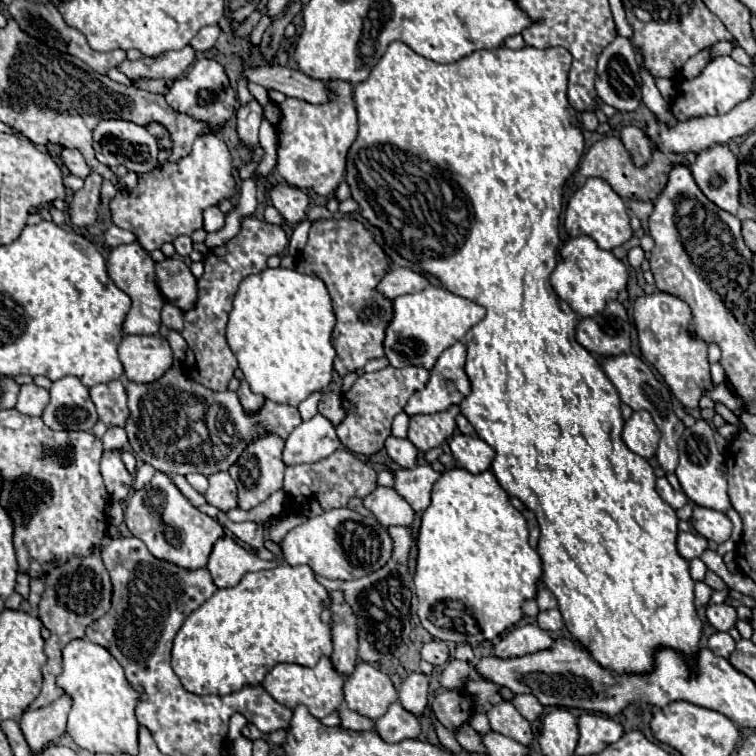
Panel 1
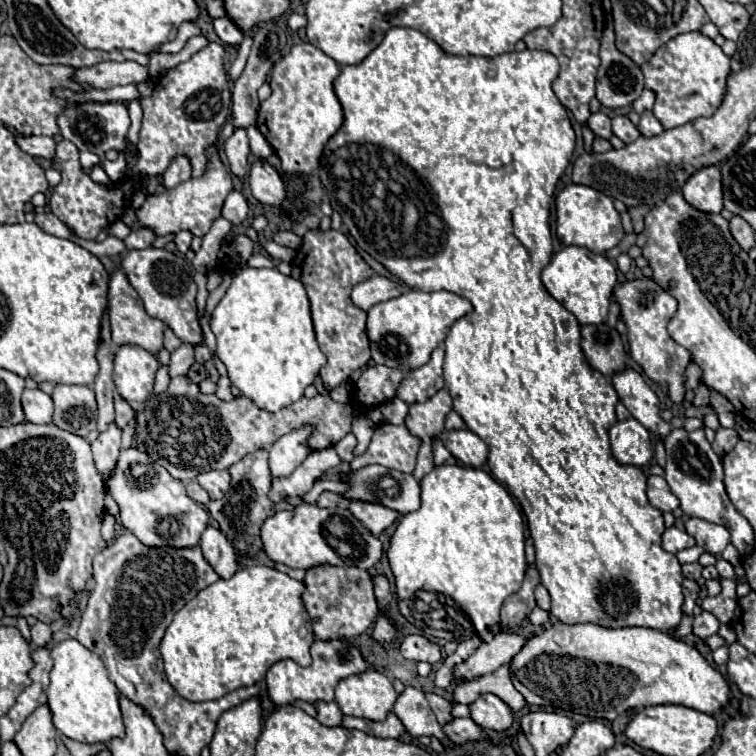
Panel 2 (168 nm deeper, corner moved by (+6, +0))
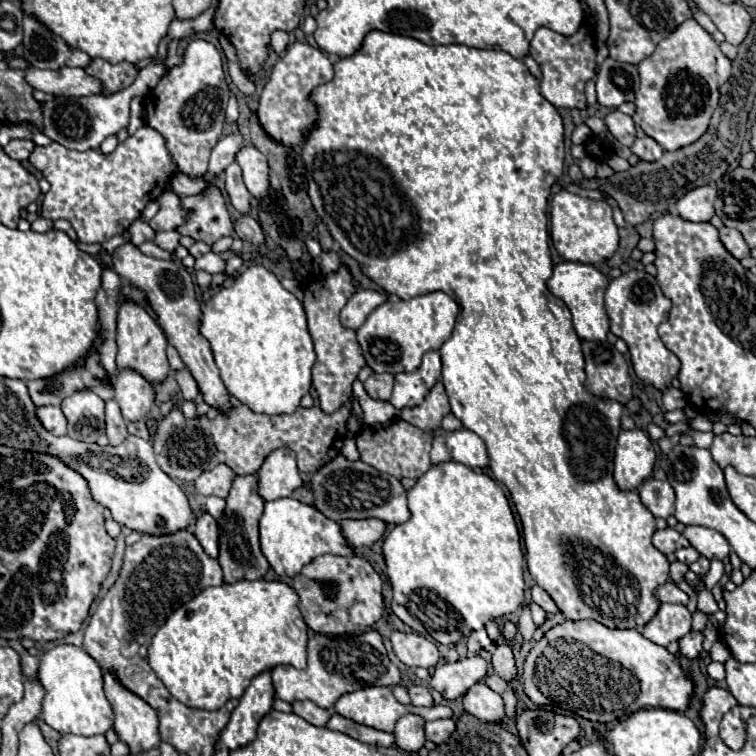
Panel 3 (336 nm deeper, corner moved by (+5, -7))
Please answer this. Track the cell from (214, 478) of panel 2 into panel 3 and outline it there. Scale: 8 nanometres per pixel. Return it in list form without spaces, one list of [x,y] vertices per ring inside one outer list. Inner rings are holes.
[[[218,464],[216,468],[206,470],[196,478],[196,482],[194,482],[196,484],[196,492],[200,492],[202,496],[212,496],[214,494],[214,496],[226,498],[234,476],[236,474],[226,464]]]

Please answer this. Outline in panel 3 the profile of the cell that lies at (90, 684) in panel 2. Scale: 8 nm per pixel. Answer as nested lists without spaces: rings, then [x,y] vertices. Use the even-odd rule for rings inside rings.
[[[58,644],[46,650],[40,658],[38,680],[46,690],[42,700],[42,720],[54,730],[64,734],[96,736],[112,728],[114,712],[102,688],[102,668],[84,648]]]

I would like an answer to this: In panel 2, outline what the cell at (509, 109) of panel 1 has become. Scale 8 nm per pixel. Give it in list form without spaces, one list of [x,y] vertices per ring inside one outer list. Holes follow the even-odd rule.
[[[393,27],[387,31],[383,43],[359,65],[347,65],[341,69],[341,75],[335,79],[335,93],[341,101],[345,121],[343,127],[333,135],[323,151],[323,161],[319,169],[321,183],[327,189],[327,199],[331,207],[341,215],[349,233],[355,237],[361,249],[373,255],[383,263],[393,275],[405,281],[409,287],[427,292],[453,291],[459,297],[465,297],[473,303],[473,313],[457,321],[447,339],[445,339],[445,365],[443,375],[447,389],[453,397],[453,409],[461,415],[465,425],[479,435],[487,447],[488,470],[501,483],[507,485],[509,493],[519,501],[527,521],[529,531],[535,543],[537,567],[541,575],[541,585],[551,595],[551,613],[561,623],[595,623],[609,629],[619,627],[651,627],[663,633],[673,631],[681,623],[681,605],[683,605],[683,573],[675,555],[667,553],[661,547],[661,535],[665,531],[663,513],[655,509],[647,495],[647,475],[643,469],[633,465],[621,465],[609,447],[607,429],[617,421],[615,405],[619,401],[617,391],[605,375],[595,373],[587,363],[581,351],[581,333],[579,321],[569,313],[559,301],[555,301],[541,283],[541,271],[551,261],[551,229],[549,229],[549,211],[555,185],[563,171],[569,165],[569,159],[575,149],[575,131],[571,127],[567,109],[559,103],[553,93],[553,83],[559,75],[559,61],[547,51],[513,51],[499,57],[451,57],[435,45],[429,37],[415,29]]]

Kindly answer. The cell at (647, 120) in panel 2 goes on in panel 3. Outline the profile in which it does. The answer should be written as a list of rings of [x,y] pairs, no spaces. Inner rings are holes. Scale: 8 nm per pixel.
[[[650,136],[644,138],[636,138],[634,144],[630,146],[630,150],[644,162],[656,162],[662,158],[664,150],[660,148],[660,144],[656,144],[656,140],[652,140]]]

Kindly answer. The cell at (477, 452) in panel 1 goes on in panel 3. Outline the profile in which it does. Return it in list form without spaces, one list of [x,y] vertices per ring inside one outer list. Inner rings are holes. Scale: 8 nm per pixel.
[[[460,428],[460,430],[448,432],[446,446],[448,446],[448,452],[454,462],[466,464],[470,468],[486,468],[488,466],[486,444],[472,430]]]

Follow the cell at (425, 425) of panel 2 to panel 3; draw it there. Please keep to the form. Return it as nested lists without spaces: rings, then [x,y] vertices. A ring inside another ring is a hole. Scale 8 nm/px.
[[[438,380],[434,384],[434,388],[426,394],[424,402],[418,404],[418,406],[408,406],[408,408],[402,408],[402,414],[400,418],[418,426],[418,428],[424,428],[424,430],[436,430],[442,422],[442,418],[450,412],[450,404],[448,404],[448,396],[446,396],[446,390],[442,386],[442,382]]]

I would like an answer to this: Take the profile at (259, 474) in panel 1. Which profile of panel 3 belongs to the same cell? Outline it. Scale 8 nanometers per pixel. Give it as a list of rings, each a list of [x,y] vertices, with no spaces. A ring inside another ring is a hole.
[[[236,476],[226,498],[224,516],[218,518],[220,526],[220,554],[218,562],[224,570],[224,582],[234,584],[238,580],[262,580],[270,570],[268,560],[264,558],[260,544],[258,544],[258,520],[264,510],[264,500],[256,492],[256,476]]]

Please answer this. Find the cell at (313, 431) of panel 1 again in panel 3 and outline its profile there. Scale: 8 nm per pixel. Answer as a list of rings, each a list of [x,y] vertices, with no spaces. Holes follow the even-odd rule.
[[[278,448],[268,454],[258,470],[258,494],[268,500],[292,496],[302,486],[302,478],[296,466],[296,456],[288,448]]]

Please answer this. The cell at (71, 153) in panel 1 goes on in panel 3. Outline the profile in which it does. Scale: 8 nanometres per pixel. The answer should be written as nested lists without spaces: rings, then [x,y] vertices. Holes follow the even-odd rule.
[[[10,140],[6,146],[4,146],[4,152],[14,158],[14,160],[26,160],[30,156],[34,148],[34,142],[32,140]]]

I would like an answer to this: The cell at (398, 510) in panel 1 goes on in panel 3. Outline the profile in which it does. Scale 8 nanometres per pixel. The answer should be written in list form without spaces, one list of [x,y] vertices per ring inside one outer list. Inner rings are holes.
[[[366,518],[366,520],[342,520],[340,522],[342,534],[346,542],[354,548],[362,546],[372,546],[376,540],[380,540],[386,532],[386,524],[376,518]]]

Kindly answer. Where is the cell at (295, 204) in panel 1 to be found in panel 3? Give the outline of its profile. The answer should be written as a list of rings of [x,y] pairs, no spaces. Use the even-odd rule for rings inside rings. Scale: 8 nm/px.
[[[252,144],[236,152],[236,164],[242,170],[242,180],[252,196],[260,198],[268,192],[268,162],[266,156]]]

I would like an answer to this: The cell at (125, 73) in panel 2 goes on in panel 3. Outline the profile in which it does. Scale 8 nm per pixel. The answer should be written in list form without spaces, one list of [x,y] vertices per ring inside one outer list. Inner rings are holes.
[[[30,68],[24,74],[24,80],[46,94],[54,96],[88,96],[100,94],[100,82],[82,68],[60,68],[60,70],[40,70]]]

